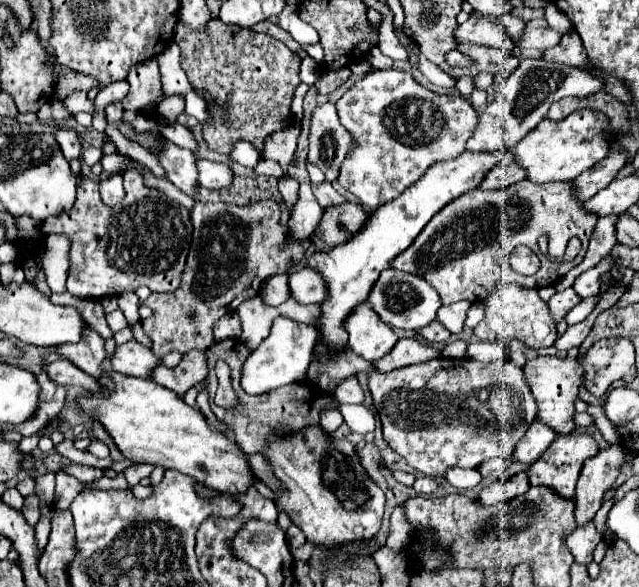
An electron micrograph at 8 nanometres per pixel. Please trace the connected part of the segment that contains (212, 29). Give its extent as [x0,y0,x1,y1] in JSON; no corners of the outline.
[173,18,300,154]

